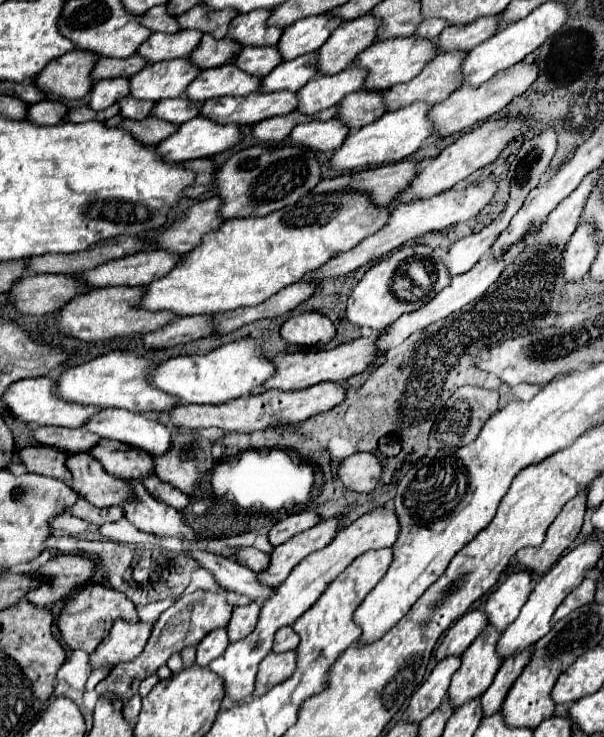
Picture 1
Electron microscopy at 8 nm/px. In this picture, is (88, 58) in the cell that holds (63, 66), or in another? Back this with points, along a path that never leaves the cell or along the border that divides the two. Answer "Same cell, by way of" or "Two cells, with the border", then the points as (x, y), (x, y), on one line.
Same cell, by way of (75, 66)

